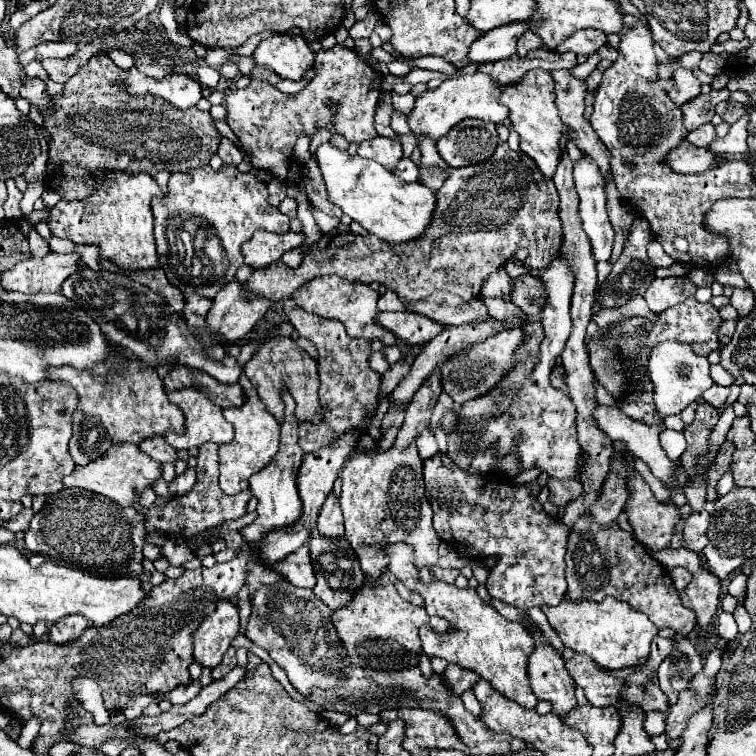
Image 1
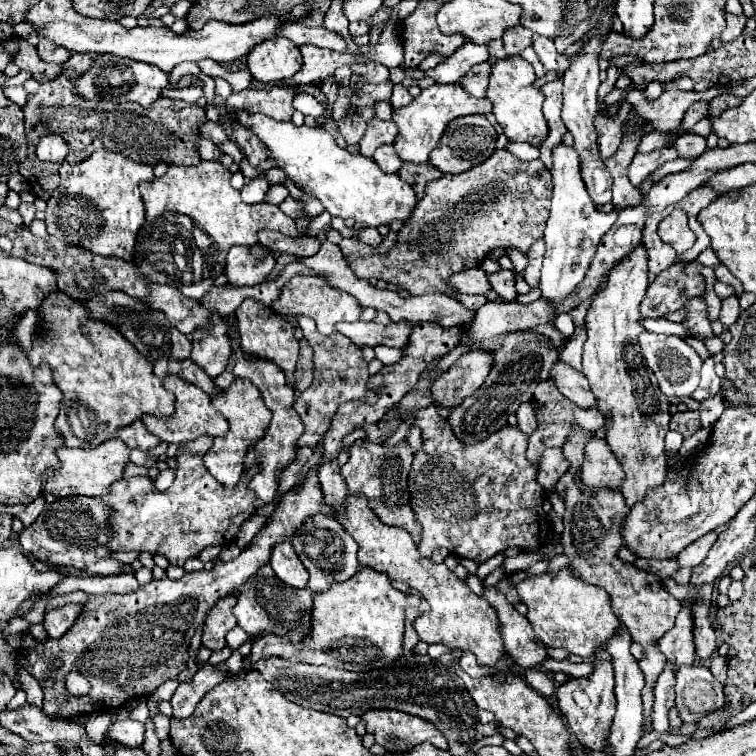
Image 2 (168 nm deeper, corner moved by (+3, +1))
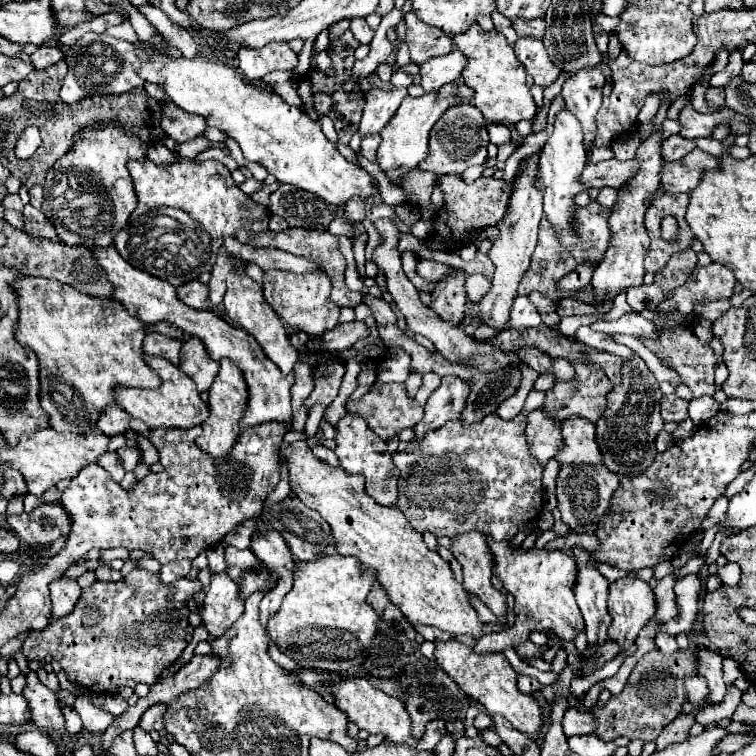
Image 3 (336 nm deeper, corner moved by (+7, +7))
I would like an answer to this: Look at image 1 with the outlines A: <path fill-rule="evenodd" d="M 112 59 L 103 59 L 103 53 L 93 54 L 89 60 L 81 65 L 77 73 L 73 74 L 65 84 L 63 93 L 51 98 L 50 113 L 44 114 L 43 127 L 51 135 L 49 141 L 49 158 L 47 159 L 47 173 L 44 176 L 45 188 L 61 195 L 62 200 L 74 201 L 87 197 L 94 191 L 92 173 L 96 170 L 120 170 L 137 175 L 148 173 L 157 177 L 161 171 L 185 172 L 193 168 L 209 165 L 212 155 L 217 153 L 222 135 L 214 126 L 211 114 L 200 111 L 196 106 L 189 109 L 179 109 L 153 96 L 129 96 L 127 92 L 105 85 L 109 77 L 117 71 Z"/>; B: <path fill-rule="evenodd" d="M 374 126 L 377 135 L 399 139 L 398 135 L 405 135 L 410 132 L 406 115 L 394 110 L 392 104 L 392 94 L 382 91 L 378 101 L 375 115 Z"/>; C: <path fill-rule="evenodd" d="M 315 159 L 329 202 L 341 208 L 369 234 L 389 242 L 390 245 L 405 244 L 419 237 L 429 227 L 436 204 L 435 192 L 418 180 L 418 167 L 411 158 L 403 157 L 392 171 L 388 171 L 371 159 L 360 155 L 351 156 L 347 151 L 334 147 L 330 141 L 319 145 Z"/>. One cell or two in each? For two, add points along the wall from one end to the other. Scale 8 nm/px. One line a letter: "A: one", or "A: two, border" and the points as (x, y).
A: one
B: two, border (393, 109), (389, 123), (390, 127), (398, 134)
C: two, border (390, 172), (403, 180), (418, 181)

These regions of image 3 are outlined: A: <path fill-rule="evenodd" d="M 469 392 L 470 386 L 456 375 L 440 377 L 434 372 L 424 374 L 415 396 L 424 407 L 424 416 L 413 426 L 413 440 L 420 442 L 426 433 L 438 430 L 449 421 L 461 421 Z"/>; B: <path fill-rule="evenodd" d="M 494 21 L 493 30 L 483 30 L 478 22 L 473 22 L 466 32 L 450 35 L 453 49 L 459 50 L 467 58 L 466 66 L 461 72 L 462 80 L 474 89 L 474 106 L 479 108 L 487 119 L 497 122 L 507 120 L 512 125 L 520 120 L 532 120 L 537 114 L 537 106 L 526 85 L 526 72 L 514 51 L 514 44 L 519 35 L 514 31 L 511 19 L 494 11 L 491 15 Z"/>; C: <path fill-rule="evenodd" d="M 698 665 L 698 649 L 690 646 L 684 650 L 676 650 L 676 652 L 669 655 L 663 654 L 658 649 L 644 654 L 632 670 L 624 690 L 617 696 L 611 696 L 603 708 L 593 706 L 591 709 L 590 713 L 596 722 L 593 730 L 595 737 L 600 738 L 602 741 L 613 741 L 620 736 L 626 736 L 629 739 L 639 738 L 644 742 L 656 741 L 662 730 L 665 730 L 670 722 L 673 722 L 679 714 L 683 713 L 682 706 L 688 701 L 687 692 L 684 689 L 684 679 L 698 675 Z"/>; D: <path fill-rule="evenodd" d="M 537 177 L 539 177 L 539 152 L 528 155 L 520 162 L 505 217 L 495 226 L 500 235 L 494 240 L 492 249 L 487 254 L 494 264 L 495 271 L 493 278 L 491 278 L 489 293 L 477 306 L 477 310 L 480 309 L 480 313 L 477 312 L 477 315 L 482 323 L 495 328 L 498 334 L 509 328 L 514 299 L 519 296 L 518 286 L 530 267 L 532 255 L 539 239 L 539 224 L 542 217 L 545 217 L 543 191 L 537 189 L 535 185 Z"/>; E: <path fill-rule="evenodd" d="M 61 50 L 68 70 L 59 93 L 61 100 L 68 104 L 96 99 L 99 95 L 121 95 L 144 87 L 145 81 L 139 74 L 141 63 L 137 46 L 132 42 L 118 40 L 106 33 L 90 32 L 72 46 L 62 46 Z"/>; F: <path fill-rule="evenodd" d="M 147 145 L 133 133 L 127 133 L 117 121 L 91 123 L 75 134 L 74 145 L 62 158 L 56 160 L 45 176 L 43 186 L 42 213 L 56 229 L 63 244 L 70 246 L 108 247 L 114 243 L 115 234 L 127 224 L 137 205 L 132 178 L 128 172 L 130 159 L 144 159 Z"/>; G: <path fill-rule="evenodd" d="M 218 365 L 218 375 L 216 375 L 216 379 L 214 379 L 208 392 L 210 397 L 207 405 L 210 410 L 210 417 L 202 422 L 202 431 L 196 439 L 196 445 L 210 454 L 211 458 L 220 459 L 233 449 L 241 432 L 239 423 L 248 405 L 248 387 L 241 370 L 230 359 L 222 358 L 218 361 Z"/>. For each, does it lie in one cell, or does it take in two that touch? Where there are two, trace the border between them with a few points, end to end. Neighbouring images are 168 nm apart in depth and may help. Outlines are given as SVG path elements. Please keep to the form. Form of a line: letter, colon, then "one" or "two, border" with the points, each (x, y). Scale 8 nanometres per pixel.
A: two, border (442, 377), (440, 384), (427, 398), (424, 405)
B: two, border (494, 29), (500, 32), (512, 47)
C: one
D: one
E: one
F: one
G: one

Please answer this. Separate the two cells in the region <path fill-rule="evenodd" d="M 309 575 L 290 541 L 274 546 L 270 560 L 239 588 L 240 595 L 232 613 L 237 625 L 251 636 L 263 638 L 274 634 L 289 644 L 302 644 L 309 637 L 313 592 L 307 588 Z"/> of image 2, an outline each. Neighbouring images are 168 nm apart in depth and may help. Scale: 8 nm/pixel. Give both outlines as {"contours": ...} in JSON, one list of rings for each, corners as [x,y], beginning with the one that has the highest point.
{"contours":[[[[290,541],[274,546],[267,563],[284,584],[298,589],[307,587],[309,575]]],[[[266,563],[239,588],[240,595],[232,613],[237,625],[251,636],[251,639],[263,638],[274,634],[289,644],[302,644],[309,637],[311,629],[311,612],[313,592],[307,587],[298,589],[290,587],[279,580],[272,567]]]]}

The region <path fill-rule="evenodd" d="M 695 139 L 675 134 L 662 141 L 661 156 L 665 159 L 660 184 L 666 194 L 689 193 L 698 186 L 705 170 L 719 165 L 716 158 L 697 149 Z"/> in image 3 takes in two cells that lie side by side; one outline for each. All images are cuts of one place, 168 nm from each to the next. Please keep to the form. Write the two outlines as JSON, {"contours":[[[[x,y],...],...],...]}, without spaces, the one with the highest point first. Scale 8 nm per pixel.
{"contours":[[[[675,134],[662,141],[661,156],[665,161],[681,160],[692,150],[697,149],[695,139],[683,138]]],[[[694,149],[681,160],[665,161],[660,178],[661,187],[666,194],[689,193],[698,186],[702,172],[718,165],[719,161],[711,154]]]]}

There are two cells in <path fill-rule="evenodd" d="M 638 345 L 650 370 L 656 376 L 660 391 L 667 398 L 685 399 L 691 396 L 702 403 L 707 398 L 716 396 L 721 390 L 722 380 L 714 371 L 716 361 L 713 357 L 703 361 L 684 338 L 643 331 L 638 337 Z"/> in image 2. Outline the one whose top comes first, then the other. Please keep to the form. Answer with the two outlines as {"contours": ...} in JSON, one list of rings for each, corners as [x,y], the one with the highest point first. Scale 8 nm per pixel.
{"contours":[[[[643,331],[638,337],[638,345],[650,370],[656,376],[660,391],[667,398],[685,399],[690,397],[698,388],[703,359],[698,356],[696,350],[684,338]]],[[[713,357],[707,358],[703,361],[702,369],[700,370],[700,382],[698,388],[694,390],[694,393],[691,394],[691,398],[701,402],[710,398],[711,396],[716,396],[721,390],[722,380],[717,376],[717,373],[714,371],[716,361]]]]}

